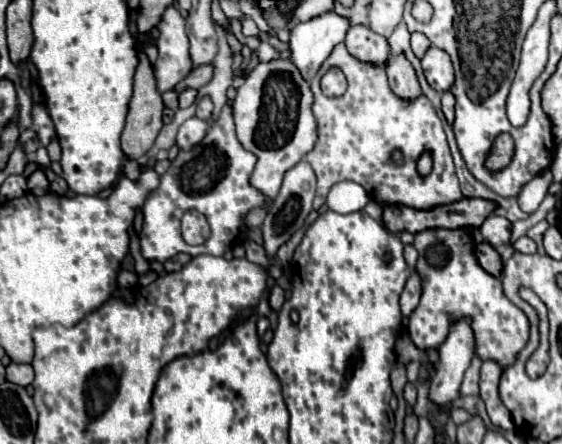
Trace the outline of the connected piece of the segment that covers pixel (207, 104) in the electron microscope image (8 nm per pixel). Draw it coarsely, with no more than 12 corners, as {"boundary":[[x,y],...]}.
{"boundary":[[208,97],[198,101],[196,117],[210,121],[212,101]]}

